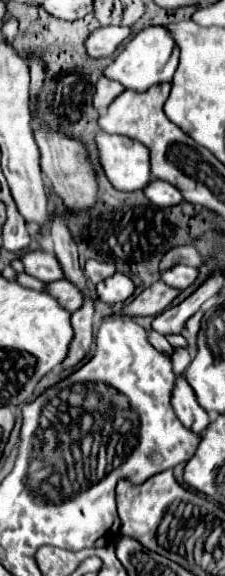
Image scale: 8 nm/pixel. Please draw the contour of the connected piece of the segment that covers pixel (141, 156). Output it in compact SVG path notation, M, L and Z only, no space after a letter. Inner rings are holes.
M98 132L96 148L100 166L116 190L134 192L150 182L150 154L138 140Z

